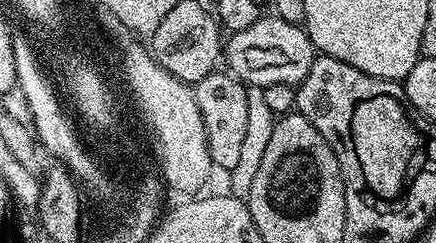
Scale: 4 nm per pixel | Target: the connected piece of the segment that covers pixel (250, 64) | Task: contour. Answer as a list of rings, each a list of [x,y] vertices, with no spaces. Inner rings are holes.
[[[261,16],[257,24],[231,34],[228,39],[225,42],[226,69],[247,86],[301,83],[317,57],[315,46],[302,25],[274,16]]]

